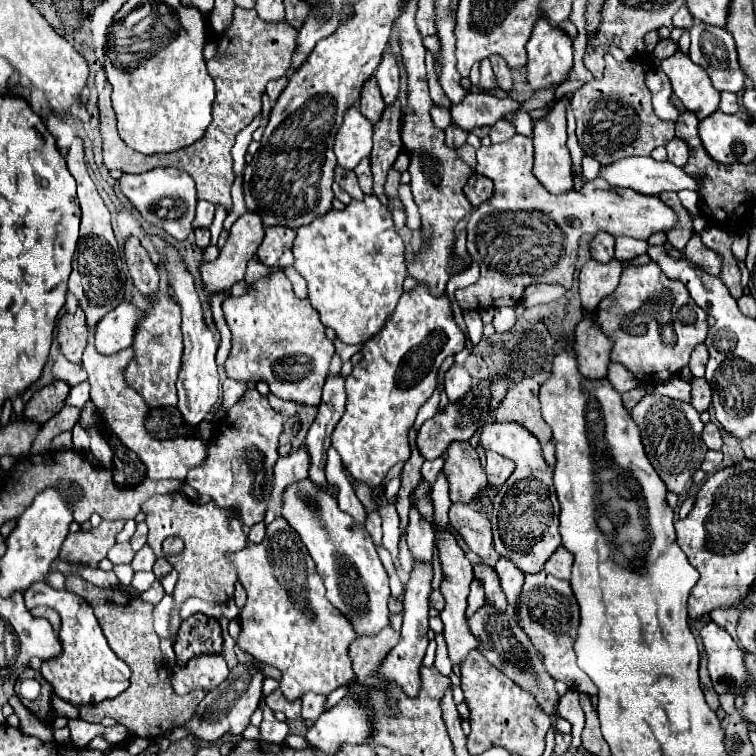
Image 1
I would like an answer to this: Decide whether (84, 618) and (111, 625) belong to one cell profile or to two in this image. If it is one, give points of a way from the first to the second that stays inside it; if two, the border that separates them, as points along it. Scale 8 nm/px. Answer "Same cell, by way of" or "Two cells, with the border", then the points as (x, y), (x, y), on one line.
Two cells, with the border (65, 588), (84, 599), (86, 603), (89, 603), (89, 606), (92, 606), (94, 615), (110, 644), (110, 649), (130, 666), (131, 676)

